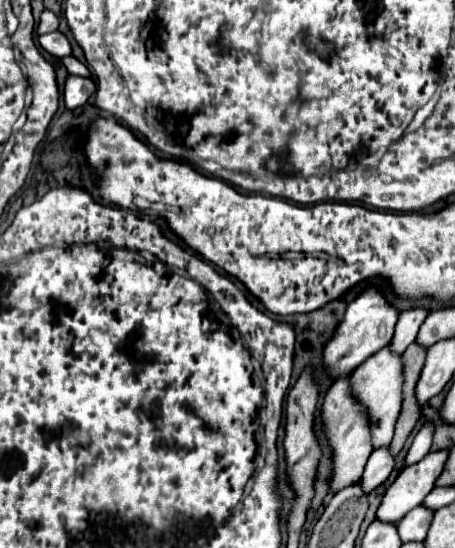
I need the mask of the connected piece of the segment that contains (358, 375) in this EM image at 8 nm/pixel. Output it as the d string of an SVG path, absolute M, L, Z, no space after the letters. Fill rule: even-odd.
M386 348L370 356L362 366L358 366L350 376L350 388L354 390L356 400L360 406L364 406L364 412L368 414L368 428L372 430L372 448L378 450L380 446L388 446L392 440L392 430L396 424L396 418L400 414L402 404L402 356L392 354Z

